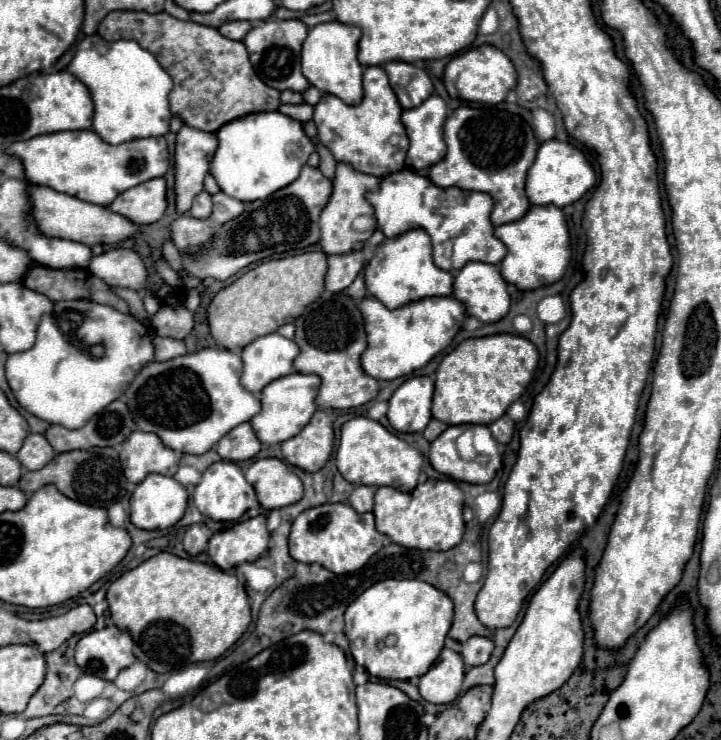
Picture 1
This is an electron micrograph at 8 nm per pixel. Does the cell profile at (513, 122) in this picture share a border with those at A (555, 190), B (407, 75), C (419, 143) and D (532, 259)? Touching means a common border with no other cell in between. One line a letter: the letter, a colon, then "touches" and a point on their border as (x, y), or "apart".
A: touches (526, 175)
B: apart
C: touches (443, 141)
D: touches (516, 219)

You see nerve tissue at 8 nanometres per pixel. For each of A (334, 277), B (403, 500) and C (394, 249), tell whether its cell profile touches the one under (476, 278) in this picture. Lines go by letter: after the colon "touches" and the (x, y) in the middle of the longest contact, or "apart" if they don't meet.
A: apart
B: apart
C: touches (452, 284)

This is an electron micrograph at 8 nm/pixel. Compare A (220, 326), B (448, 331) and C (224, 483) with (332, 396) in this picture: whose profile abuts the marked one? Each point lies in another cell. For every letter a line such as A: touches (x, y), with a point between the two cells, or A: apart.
A: touches (307, 306)
B: touches (365, 346)
C: apart

